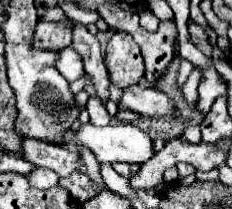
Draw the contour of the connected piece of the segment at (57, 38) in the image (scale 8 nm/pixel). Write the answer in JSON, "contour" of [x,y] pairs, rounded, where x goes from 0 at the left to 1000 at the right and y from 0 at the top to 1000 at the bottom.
{"contour":[[[168,100],[142,177],[155,239],[254,239],[310,206],[310,115],[302,100]]]}

